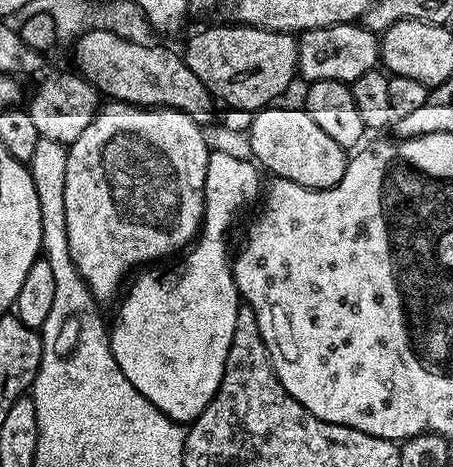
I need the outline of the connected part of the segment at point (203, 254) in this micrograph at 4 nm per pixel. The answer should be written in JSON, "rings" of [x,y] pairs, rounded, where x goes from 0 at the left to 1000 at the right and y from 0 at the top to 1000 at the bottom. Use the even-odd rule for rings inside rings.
{"rings":[[[461,323],[450,400],[450,475],[442,482],[439,505],[408,537],[400,550],[402,565],[384,585],[362,587],[342,574],[316,576],[305,587],[311,589],[285,606],[289,612],[256,679],[243,685],[238,739],[263,790],[316,850],[389,906],[422,908],[442,891],[470,857],[497,799],[499,764],[508,754],[510,726],[517,724],[519,683],[530,657],[528,625],[508,563],[508,531],[503,540],[503,495],[521,460],[556,435],[558,443],[578,411],[576,370],[567,353],[547,343],[512,325]]]}

